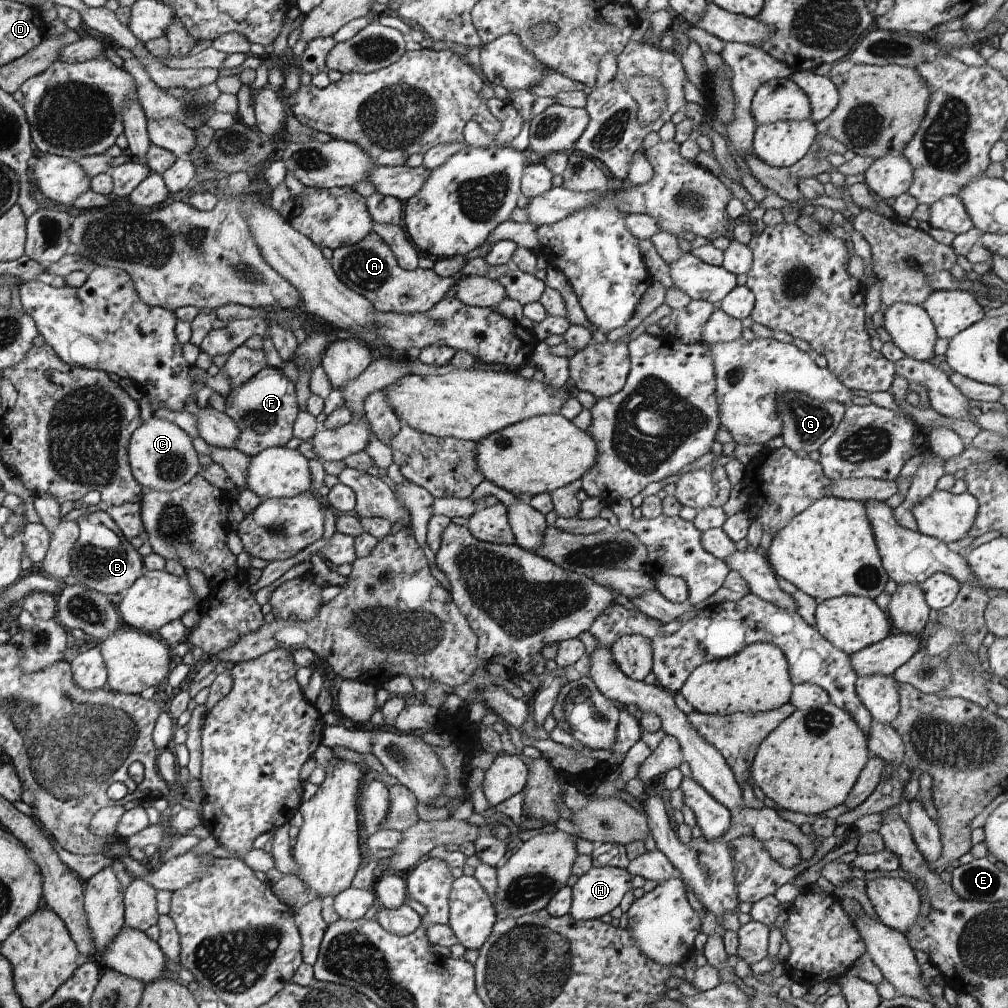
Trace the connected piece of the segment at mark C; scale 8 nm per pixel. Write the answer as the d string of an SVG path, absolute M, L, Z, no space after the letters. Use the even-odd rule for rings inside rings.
M154 414L133 432L128 453L133 474L144 490L172 492L192 481L200 472L200 462L188 434L178 425Z

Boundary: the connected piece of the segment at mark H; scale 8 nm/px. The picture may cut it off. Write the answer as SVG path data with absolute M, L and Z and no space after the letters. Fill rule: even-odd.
M615 866L589 868L572 888L568 914L576 920L599 919L620 904L624 894L632 889L633 876L627 869Z

